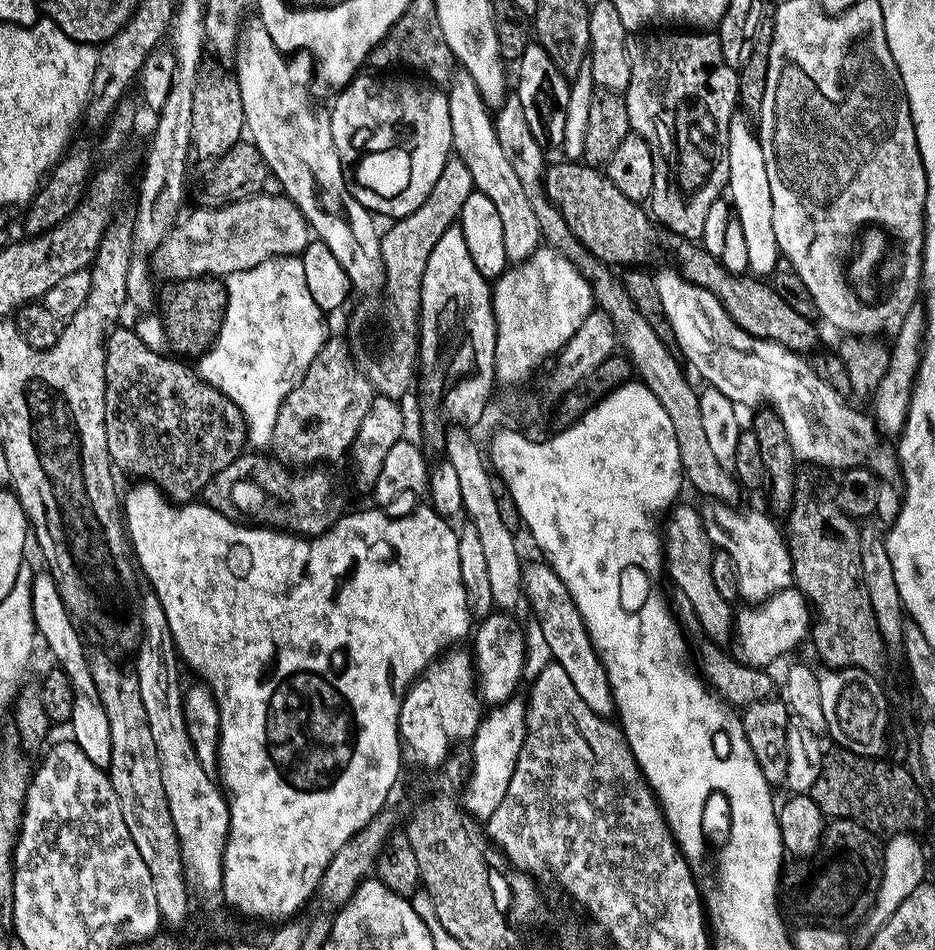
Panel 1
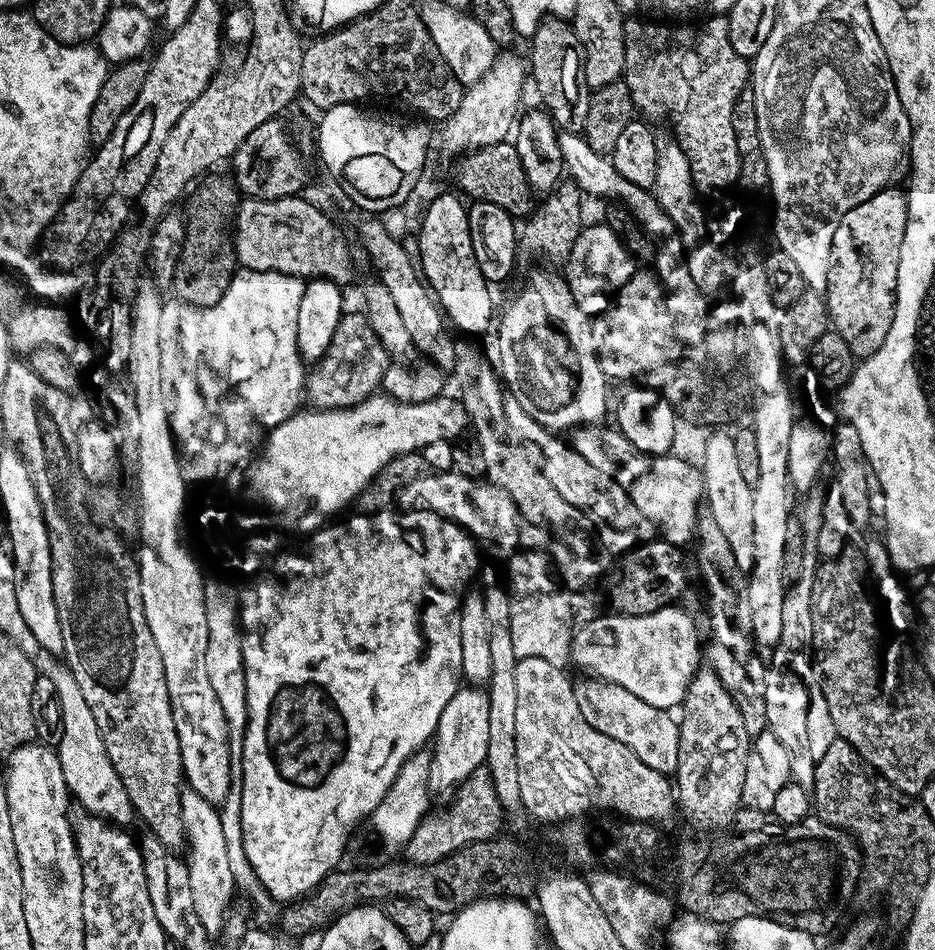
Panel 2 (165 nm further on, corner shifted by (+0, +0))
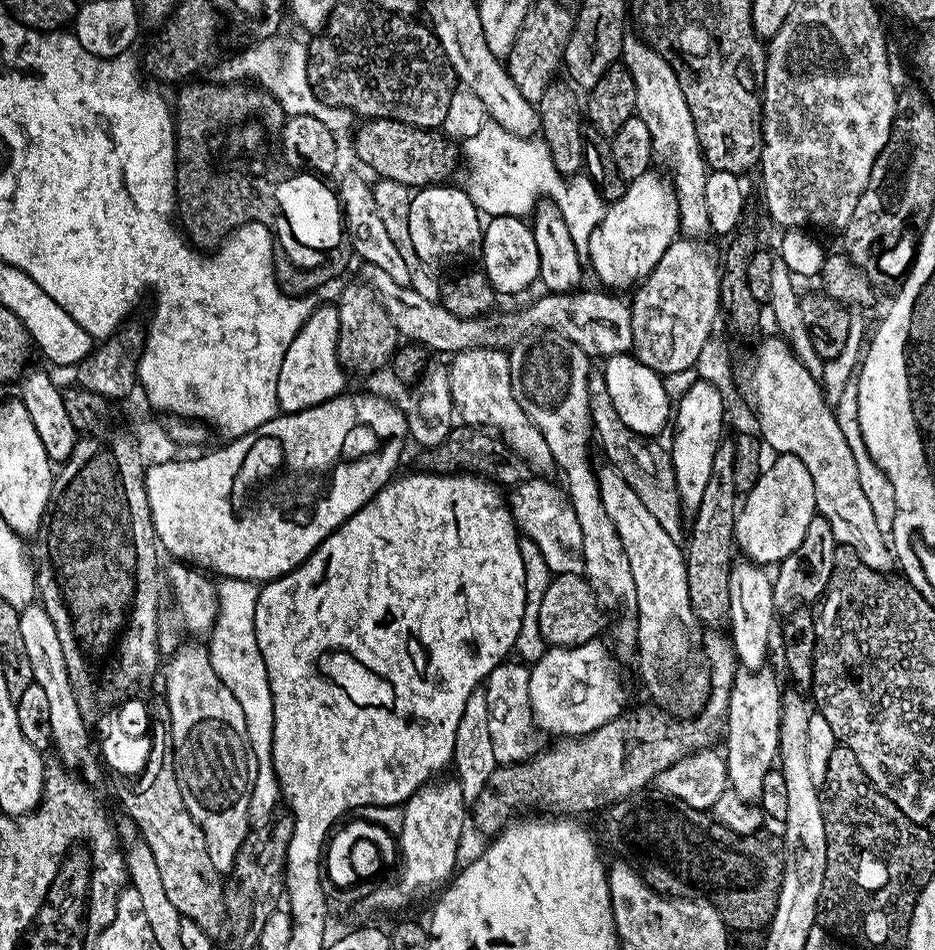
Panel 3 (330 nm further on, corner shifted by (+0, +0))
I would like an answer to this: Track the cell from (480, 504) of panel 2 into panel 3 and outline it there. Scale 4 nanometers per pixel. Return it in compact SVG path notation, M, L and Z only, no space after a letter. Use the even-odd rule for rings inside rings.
M533 478L511 489L506 503L512 510L517 529L534 543L545 558L545 564L555 575L583 573L582 526L578 526L576 511L563 491L560 492L548 478Z

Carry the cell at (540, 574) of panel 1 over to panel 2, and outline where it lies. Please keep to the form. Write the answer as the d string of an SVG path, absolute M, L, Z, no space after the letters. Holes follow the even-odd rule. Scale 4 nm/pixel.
M595 678L588 681L589 684L577 683L574 688L582 718L586 718L594 730L606 734L606 738L614 738L614 742L622 742L622 746L638 754L650 770L675 773L678 766L679 723L674 718L672 721L673 713L650 706L620 685Z

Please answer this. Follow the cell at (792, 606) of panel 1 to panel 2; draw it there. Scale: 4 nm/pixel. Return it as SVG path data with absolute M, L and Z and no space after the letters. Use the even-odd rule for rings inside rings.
M671 604L652 613L627 616L618 612L600 616L575 629L571 643L571 663L595 679L620 685L636 698L664 711L677 709L683 704L685 695L695 674L702 664L702 640L693 618L681 608Z

